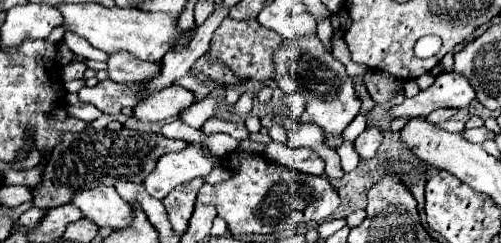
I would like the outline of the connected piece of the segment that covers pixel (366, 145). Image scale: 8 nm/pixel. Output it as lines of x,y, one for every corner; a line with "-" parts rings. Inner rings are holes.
379,125
377,127
367,127
355,139
355,151
361,155
361,159
371,159
371,157
375,157
381,141
383,141
383,129

